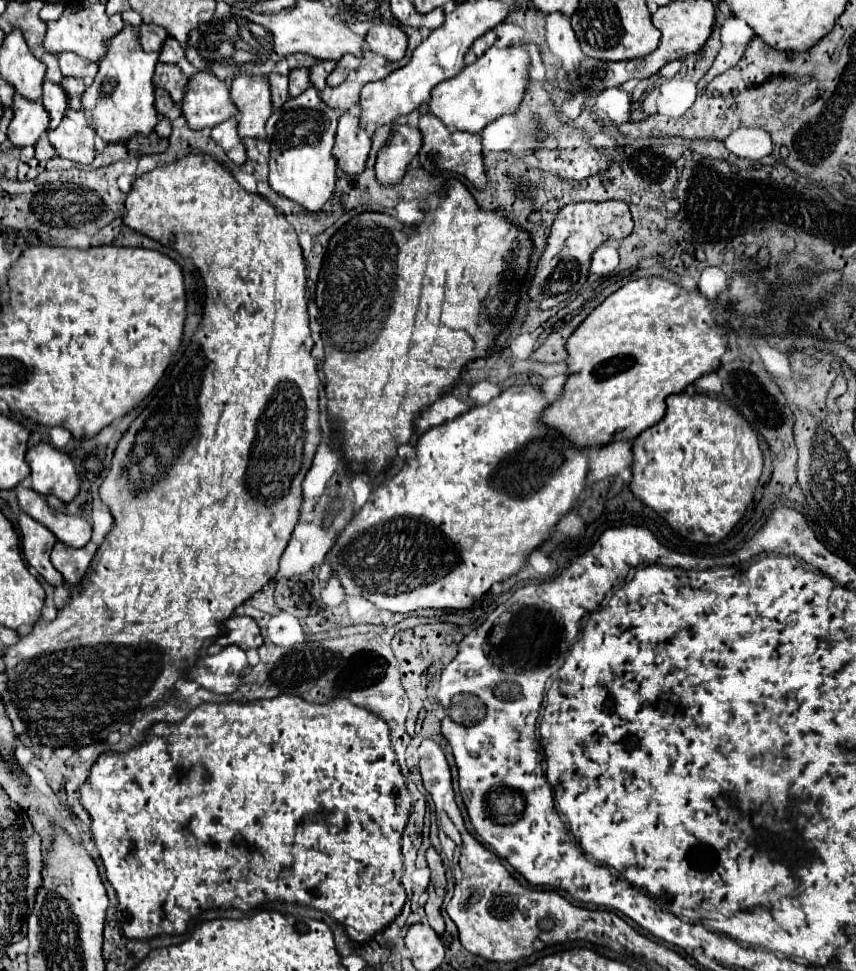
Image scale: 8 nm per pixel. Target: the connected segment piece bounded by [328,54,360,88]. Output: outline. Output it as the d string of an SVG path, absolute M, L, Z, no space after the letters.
M346 54L346 56L336 64L334 72L328 76L328 86L330 86L330 88L336 88L338 84L342 84L342 82L346 80L349 72L358 68L358 64L360 64L360 58L352 56L352 54Z

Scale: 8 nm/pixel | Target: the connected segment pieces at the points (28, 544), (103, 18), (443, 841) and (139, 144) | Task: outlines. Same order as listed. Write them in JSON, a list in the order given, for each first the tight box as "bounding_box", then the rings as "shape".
[{"bounding_box":[18,512,62,586],"shape":[[[20,512],[18,516],[18,528],[22,534],[22,552],[26,562],[38,570],[38,574],[52,586],[58,586],[62,582],[62,574],[54,570],[50,562],[50,552],[52,546],[56,544],[54,534],[46,528],[40,526],[40,522],[28,518],[28,514]]]},{"bounding_box":[44,2,124,62],"shape":[[[72,2],[70,6],[66,6],[64,14],[58,20],[50,20],[48,24],[48,32],[46,32],[46,40],[44,40],[44,50],[50,54],[58,54],[62,50],[70,50],[74,54],[78,54],[84,60],[90,62],[98,62],[104,56],[104,48],[106,48],[106,40],[112,38],[114,34],[118,34],[124,28],[124,22],[120,18],[120,14],[114,16],[106,16],[104,12],[104,4],[84,4],[84,2]]]},{"bounding_box":[438,829,456,860],"shape":[[[442,829],[438,832],[439,841],[442,847],[442,851],[448,860],[451,860],[454,856],[456,844],[451,840]]]},{"bounding_box":[126,132,168,154],"shape":[[[154,132],[150,136],[142,136],[142,134],[134,134],[128,142],[126,142],[126,148],[130,152],[136,152],[136,154],[158,154],[158,152],[164,152],[168,148],[168,140],[156,136]]]}]

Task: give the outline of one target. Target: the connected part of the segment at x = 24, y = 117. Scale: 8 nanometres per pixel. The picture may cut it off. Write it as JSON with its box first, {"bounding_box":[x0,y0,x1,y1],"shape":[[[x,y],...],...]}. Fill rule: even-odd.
{"bounding_box":[8,94,50,148],"shape":[[[16,94],[12,110],[14,110],[14,118],[8,126],[8,140],[18,148],[34,146],[38,138],[46,132],[50,122],[44,104],[28,102],[28,98],[20,98]]]}

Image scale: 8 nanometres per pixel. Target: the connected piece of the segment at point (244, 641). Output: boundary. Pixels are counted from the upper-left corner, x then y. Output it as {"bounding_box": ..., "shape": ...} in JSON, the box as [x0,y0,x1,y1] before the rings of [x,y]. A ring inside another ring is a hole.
{"bounding_box":[216,616,264,650],"shape":[[[230,616],[222,624],[222,634],[216,638],[216,644],[220,644],[220,646],[236,644],[242,650],[250,650],[250,648],[260,648],[264,644],[264,640],[262,640],[260,628],[254,618]]]}

